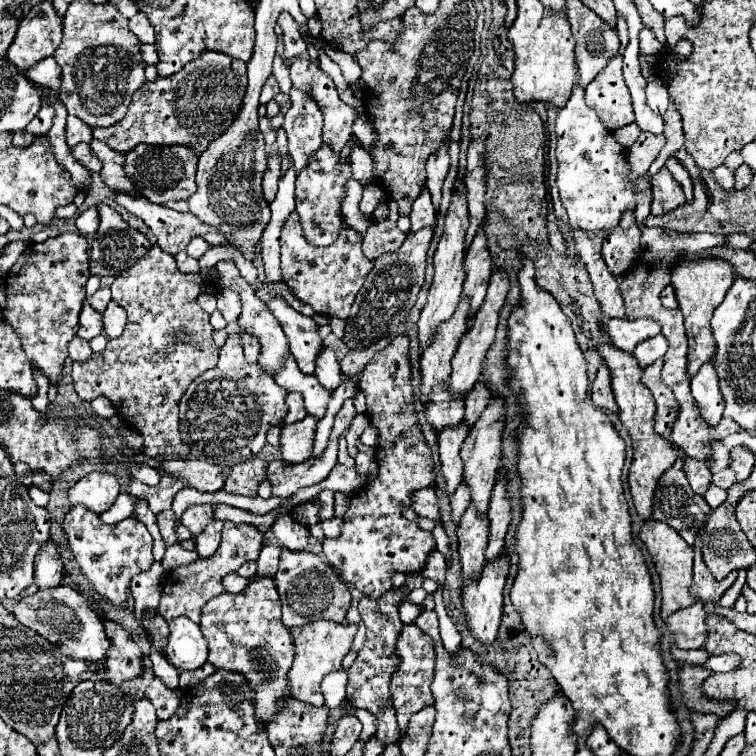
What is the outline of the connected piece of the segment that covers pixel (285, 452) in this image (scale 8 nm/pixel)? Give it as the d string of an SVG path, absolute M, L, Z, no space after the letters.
M306 416L302 422L296 422L292 426L284 426L280 434L280 450L282 450L282 460L288 464L298 464L306 462L312 454L312 444L314 444L314 434L316 434L316 424L318 420L314 416Z

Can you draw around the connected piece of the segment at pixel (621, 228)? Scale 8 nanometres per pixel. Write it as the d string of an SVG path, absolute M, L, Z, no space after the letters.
M624 210L616 230L604 240L602 256L614 276L628 270L640 253L640 231L632 210Z

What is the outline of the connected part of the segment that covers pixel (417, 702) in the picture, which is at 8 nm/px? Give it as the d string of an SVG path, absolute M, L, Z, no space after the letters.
M404 626L404 630L400 634L400 642L398 642L398 654L400 654L400 668L392 676L390 690L392 690L392 702L394 702L398 726L400 726L400 732L404 734L410 716L420 712L426 706L432 706L432 702L434 702L432 692L430 692L430 684L434 678L434 660L436 660L434 642L420 628Z

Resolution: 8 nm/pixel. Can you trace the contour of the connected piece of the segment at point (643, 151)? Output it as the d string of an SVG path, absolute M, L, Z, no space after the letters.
M650 134L640 136L640 140L636 140L636 144L626 150L626 158L630 164L628 180L634 180L634 178L646 174L646 170L650 168L650 164L658 156L662 146L664 146L662 134L660 136L650 136Z

